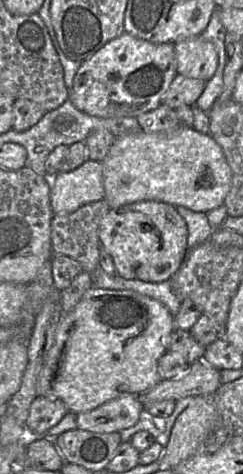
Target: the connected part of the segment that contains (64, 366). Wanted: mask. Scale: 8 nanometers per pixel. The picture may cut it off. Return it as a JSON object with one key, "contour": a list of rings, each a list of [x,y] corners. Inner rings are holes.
{"contour":[[[90,288],[85,292],[73,311],[62,313],[56,328],[56,340],[50,350],[44,356],[44,364],[37,380],[37,396],[52,395],[62,400],[68,412],[79,414],[91,411],[100,405],[120,396],[138,395],[156,386],[162,378],[158,374],[157,364],[160,357],[168,352],[168,344],[171,333],[175,330],[173,315],[160,302],[136,293],[131,290],[110,290],[103,288]]]}

